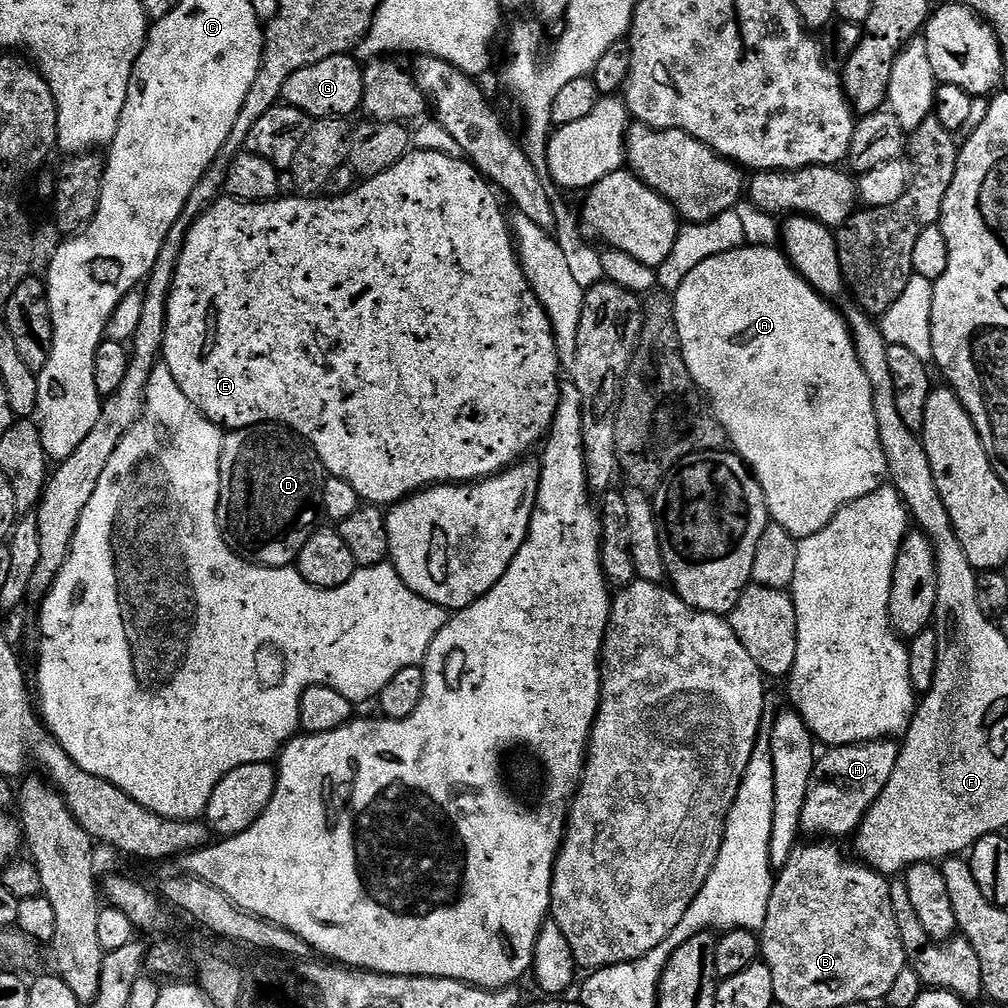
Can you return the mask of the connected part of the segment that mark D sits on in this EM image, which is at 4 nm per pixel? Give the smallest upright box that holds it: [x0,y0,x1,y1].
[216,424,326,568]

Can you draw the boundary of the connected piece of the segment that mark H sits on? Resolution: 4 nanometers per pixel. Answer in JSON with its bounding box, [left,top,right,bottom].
[800,740,899,838]

